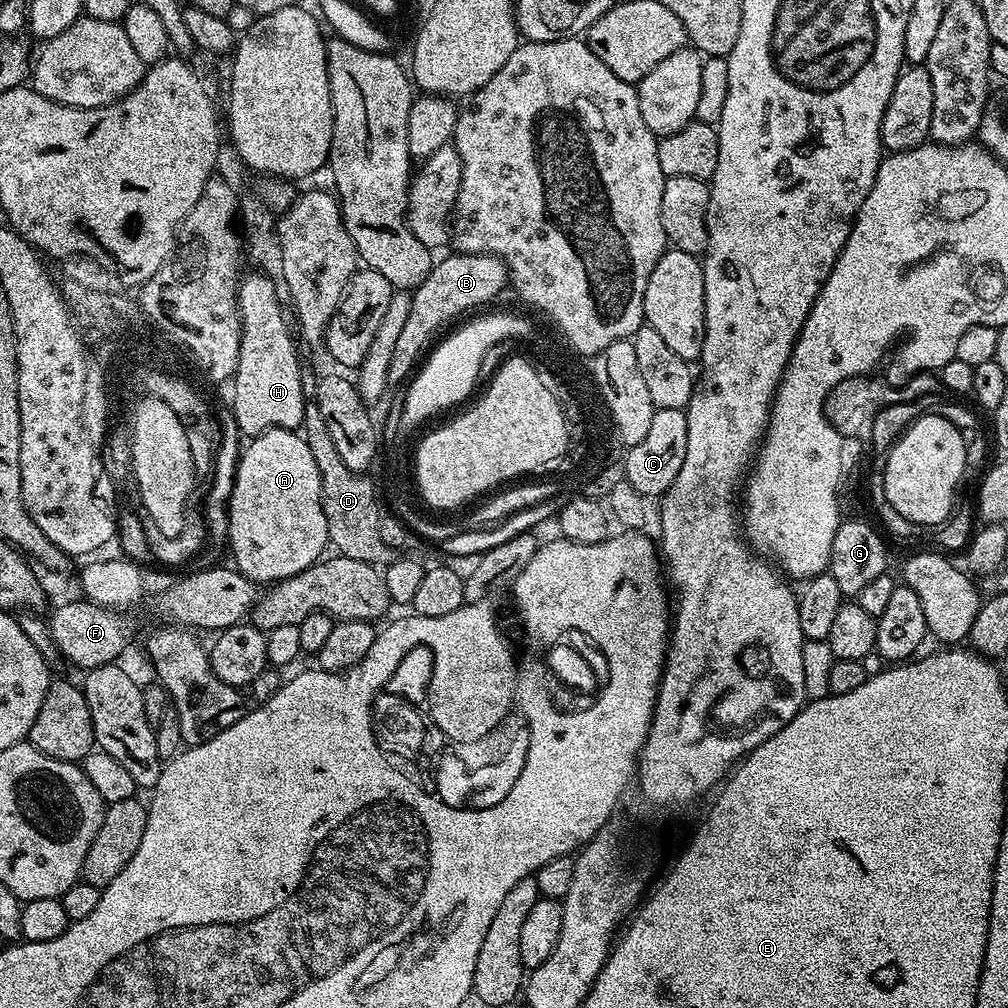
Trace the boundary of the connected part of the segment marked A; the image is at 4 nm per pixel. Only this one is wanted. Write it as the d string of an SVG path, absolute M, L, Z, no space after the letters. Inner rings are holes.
M271 428L269 432L263 432L261 436L253 436L247 441L246 447L241 451L239 464L236 470L236 479L233 482L233 492L229 499L228 516L229 528L227 537L227 547L232 547L232 560L236 571L246 578L256 581L257 585L268 586L277 580L285 580L302 570L309 568L325 555L324 547L329 547L328 527L326 526L326 514L322 510L320 495L322 486L320 485L320 475L318 466L314 463L314 454L310 454L310 446L304 441L303 435L299 431L291 428Z

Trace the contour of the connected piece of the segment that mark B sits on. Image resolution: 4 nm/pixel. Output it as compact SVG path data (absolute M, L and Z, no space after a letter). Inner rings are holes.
M461 252L451 255L445 260L437 259L427 278L412 292L410 315L402 325L402 331L390 361L389 381L396 382L404 379L407 381L410 373L421 363L422 357L441 335L440 328L446 327L455 316L460 316L471 308L480 308L483 304L490 303L504 287L506 289L509 287L508 267L498 257L485 252L482 254Z

